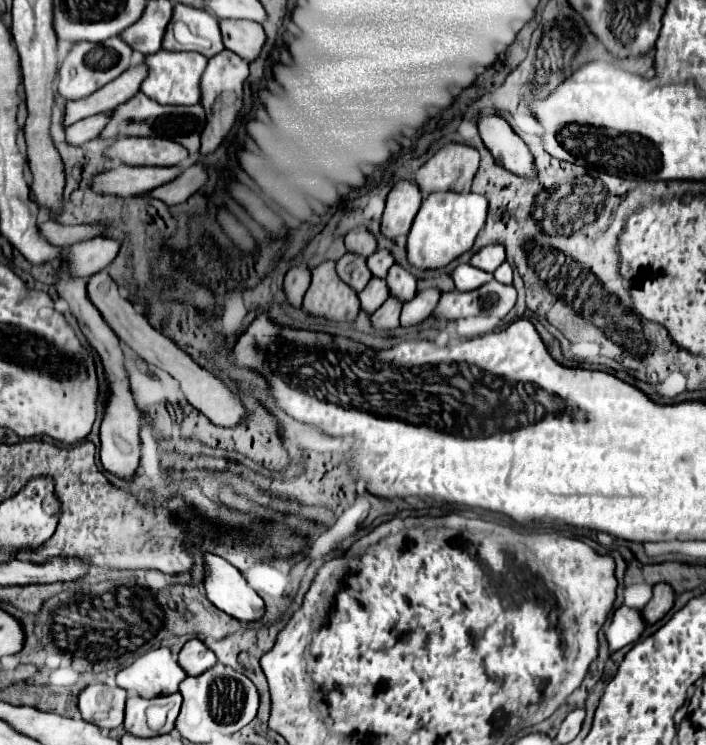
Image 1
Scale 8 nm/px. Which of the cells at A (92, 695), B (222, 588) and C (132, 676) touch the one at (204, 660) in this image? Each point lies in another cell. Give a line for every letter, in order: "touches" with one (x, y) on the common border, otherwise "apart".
A: apart
B: apart
C: touches (181, 666)

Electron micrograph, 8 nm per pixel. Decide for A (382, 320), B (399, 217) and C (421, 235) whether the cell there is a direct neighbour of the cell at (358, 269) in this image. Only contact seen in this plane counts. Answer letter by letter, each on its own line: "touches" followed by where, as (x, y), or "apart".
A: apart
B: apart
C: apart

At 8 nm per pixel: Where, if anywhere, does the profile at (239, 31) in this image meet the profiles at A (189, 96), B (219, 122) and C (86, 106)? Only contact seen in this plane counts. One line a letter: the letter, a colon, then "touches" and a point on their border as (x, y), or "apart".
A: apart
B: touches (237, 54)
C: apart

